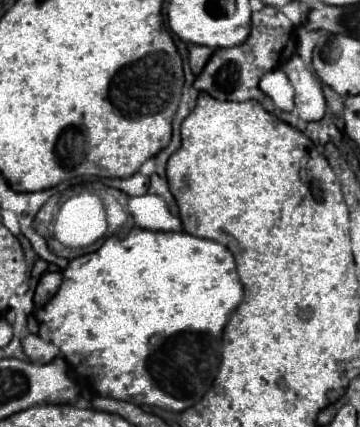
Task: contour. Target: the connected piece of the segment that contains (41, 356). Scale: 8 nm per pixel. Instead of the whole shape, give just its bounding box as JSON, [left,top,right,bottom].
[23,335,57,363]

